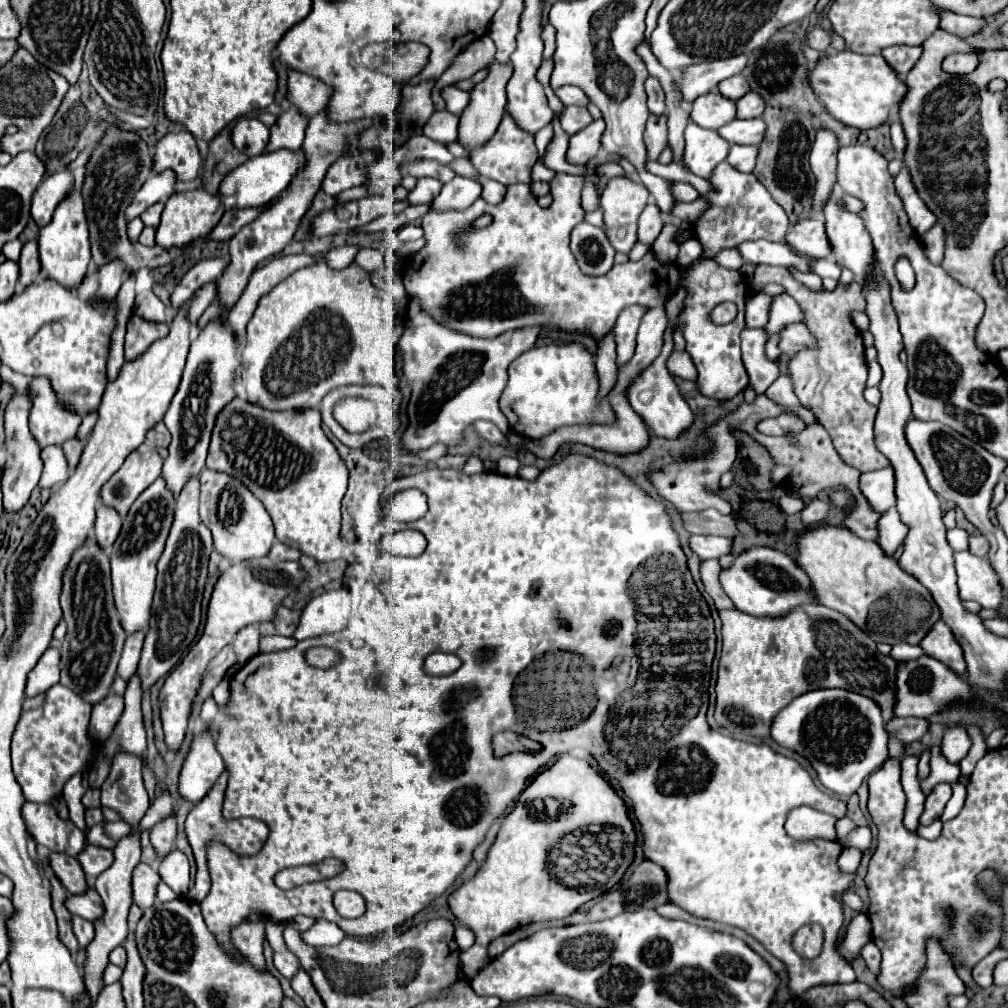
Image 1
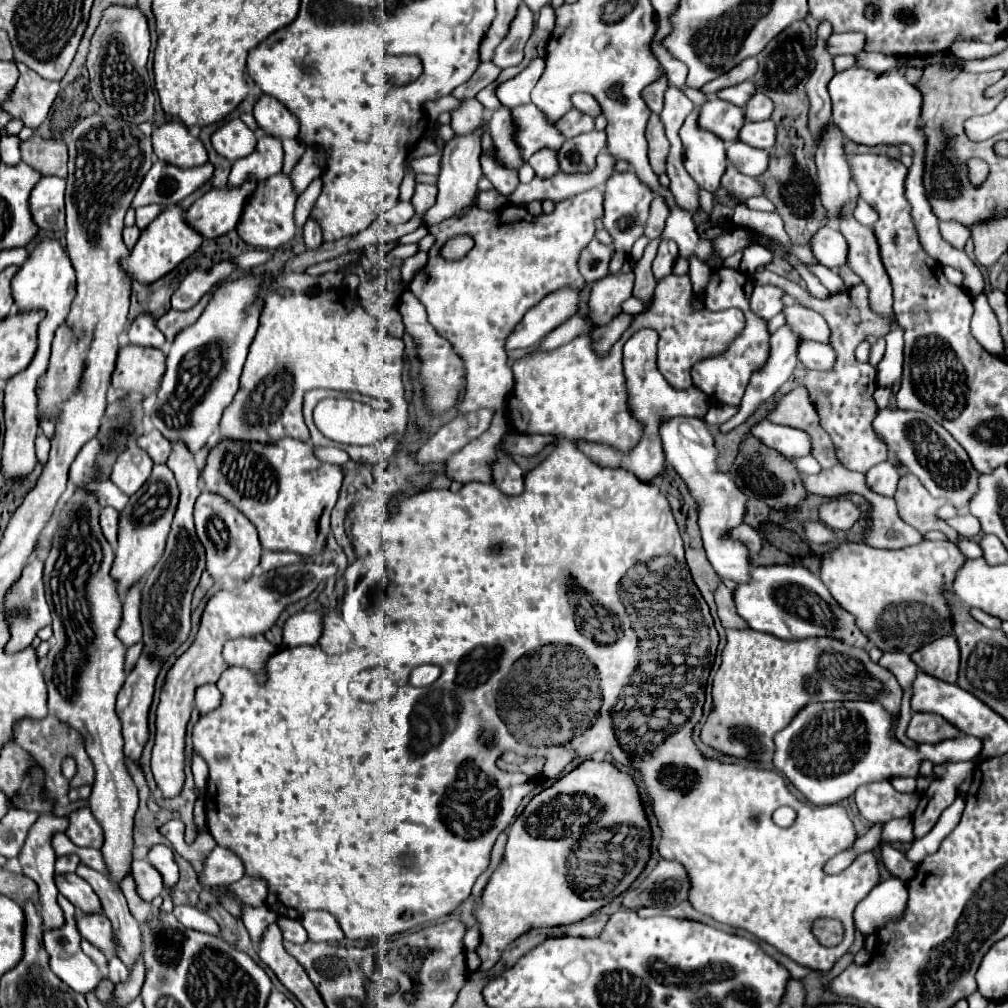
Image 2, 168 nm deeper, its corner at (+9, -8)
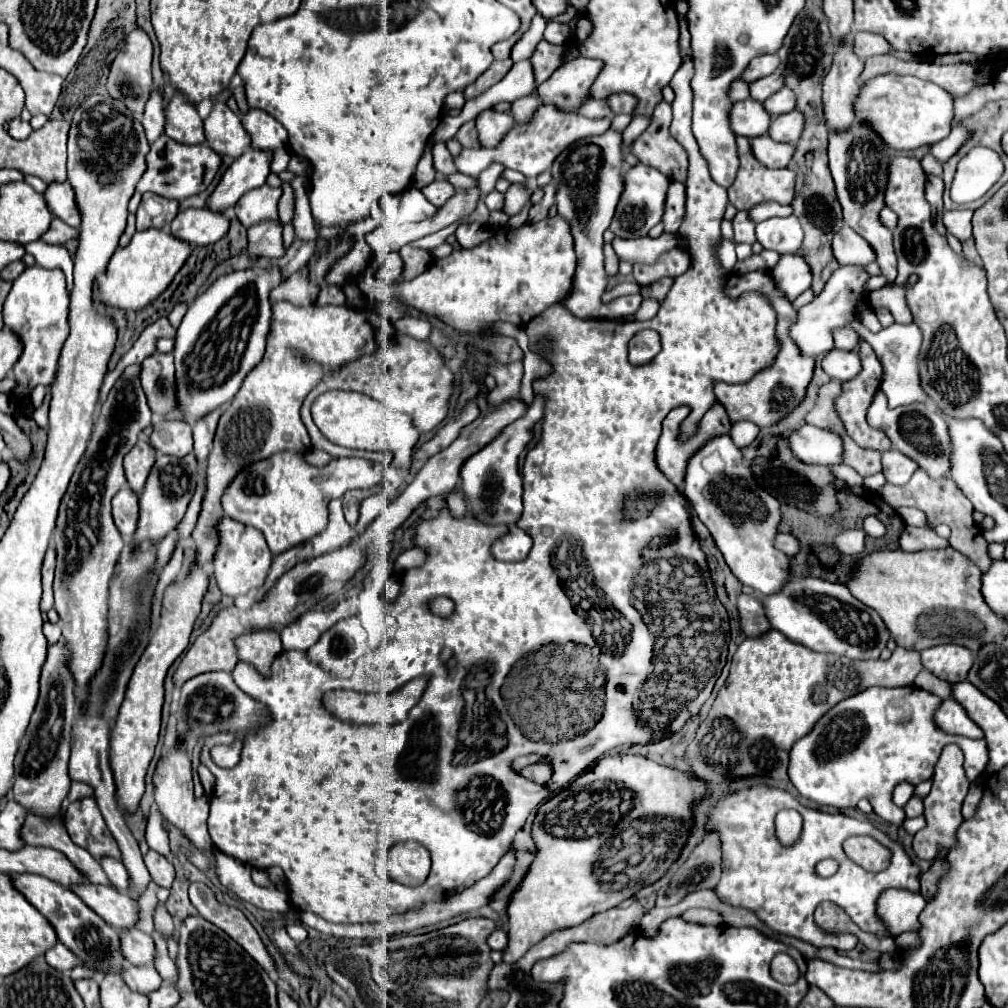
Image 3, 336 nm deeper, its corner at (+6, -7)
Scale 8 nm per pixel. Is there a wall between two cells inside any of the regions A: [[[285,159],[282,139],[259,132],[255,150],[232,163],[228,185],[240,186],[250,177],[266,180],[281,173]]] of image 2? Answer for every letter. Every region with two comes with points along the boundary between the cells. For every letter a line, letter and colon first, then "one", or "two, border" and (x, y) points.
A: one

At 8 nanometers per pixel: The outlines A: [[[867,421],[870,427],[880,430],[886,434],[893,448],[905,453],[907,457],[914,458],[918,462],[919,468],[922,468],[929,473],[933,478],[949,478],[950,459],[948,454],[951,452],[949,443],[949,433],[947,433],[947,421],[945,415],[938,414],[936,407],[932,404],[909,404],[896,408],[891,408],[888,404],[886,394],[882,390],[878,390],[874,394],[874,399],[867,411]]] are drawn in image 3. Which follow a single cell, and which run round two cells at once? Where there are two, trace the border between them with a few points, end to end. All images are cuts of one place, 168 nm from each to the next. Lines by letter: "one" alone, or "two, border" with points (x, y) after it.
A: one

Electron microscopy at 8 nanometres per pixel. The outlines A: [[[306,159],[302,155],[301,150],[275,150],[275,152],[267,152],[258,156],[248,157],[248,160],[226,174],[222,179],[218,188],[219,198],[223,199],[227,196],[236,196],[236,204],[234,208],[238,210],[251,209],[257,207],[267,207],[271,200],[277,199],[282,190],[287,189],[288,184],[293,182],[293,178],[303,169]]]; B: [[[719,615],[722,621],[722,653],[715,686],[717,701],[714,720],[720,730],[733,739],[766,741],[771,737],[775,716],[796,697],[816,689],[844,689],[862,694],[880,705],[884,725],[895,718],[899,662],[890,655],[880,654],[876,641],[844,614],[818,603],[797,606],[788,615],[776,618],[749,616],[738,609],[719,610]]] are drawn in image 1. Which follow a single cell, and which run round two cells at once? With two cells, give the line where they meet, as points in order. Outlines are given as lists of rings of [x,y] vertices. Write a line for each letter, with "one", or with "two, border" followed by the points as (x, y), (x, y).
A: one
B: one

